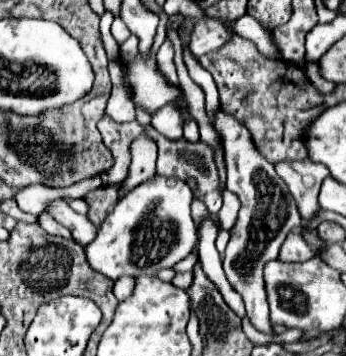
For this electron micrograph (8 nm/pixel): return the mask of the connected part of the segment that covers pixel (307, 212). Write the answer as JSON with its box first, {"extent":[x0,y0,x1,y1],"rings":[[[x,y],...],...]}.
{"extent":[275,160,329,220],"rings":[[[295,160],[295,162],[275,162],[277,174],[287,182],[289,192],[293,194],[299,214],[303,220],[311,220],[319,212],[317,194],[321,182],[329,176],[329,170],[323,164],[315,164],[311,160]]]}

